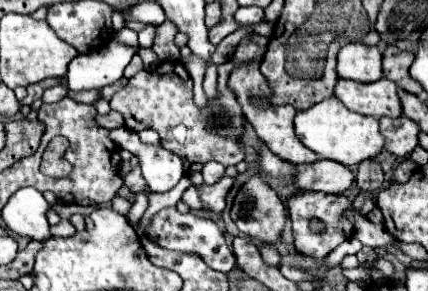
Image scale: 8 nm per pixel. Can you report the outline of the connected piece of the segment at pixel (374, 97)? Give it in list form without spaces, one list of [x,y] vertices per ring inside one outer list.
[[[338,78],[334,86],[334,96],[344,102],[354,112],[370,114],[370,116],[400,116],[400,98],[396,94],[398,86],[388,78],[380,78],[376,82],[356,82]]]

